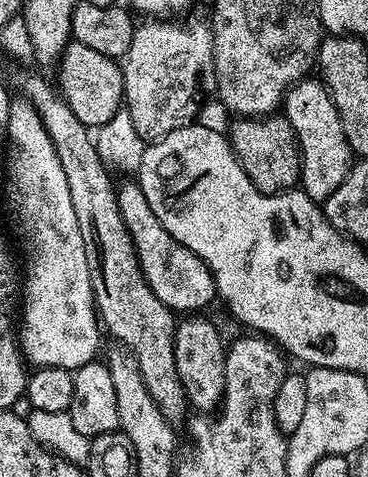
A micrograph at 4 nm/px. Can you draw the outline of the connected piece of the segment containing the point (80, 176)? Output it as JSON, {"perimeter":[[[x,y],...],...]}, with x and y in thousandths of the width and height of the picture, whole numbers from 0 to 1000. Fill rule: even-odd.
{"perimeter":[[[71,153],[49,170],[49,187],[63,205],[90,224],[114,252],[114,270],[130,275],[136,306],[152,317],[152,333],[163,350],[174,350],[179,377],[179,405],[196,409],[196,442],[201,444],[201,472],[217,476],[217,501],[228,535],[239,535],[239,568],[245,570],[245,610],[250,639],[261,650],[272,681],[288,690],[334,723],[340,738],[361,748],[391,807],[424,849],[457,878],[465,891],[492,893],[511,874],[511,843],[505,822],[489,803],[489,786],[478,782],[478,744],[473,742],[473,686],[478,658],[473,650],[446,644],[435,627],[424,627],[413,602],[402,602],[402,585],[391,585],[391,568],[380,568],[380,551],[370,535],[370,518],[359,509],[359,493],[348,493],[348,476],[337,468],[337,451],[326,451],[321,432],[321,400],[315,379],[307,379],[302,356],[277,340],[255,306],[247,273],[207,241],[196,241],[196,224],[168,205],[166,193],[144,176],[136,178],[103,153]]]}

